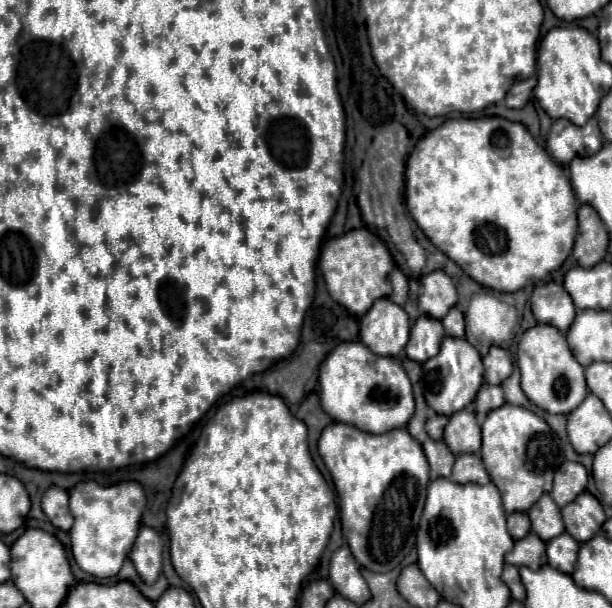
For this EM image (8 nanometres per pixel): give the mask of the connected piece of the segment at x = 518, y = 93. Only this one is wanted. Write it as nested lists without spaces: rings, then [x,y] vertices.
[[[534,76],[516,82],[516,84],[510,88],[504,104],[506,104],[508,108],[524,108],[526,102],[530,100],[530,96],[532,96],[534,86],[536,86],[536,78],[534,78]]]

